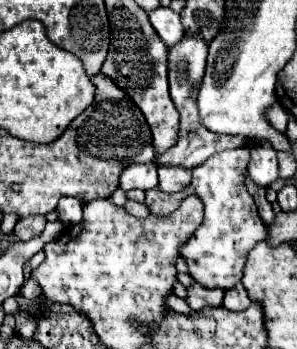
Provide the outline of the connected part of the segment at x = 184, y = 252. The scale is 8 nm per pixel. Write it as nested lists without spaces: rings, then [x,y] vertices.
[[[249,144],[217,152],[205,164],[191,170],[193,180],[185,190],[175,194],[165,194],[159,188],[153,188],[145,192],[145,204],[153,214],[159,216],[173,212],[181,204],[181,200],[189,194],[197,194],[203,200],[205,218],[201,226],[195,230],[195,234],[181,248],[181,256],[189,266],[189,274],[195,278],[195,282],[205,284],[205,288],[221,288],[221,290],[233,288],[243,276],[245,254],[253,248],[255,242],[267,238],[267,228],[259,218],[257,204],[245,188],[249,154],[251,154]]]

